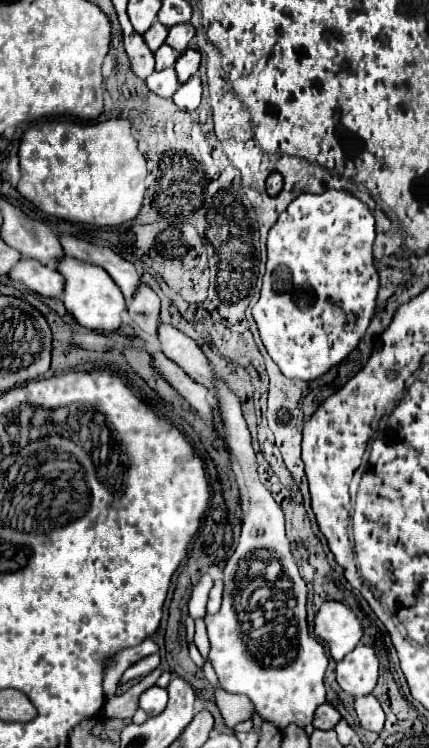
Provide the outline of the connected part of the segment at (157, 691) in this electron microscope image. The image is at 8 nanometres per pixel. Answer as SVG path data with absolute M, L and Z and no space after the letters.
M153 686L149 688L147 692L141 694L141 708L149 714L149 716L157 716L165 710L167 706L167 690L159 688L159 686Z

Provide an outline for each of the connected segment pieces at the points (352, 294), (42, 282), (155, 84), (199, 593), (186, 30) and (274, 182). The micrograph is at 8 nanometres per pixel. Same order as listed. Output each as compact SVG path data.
M327 190L323 194L297 196L267 236L267 270L263 276L261 298L251 314L267 354L279 366L283 376L315 380L331 366L345 360L357 348L365 334L379 292L379 276L373 266L371 246L375 240L375 218L369 208L345 190Z
M31 258L19 260L19 264L11 270L9 276L11 280L21 280L27 288L47 298L59 298L65 288L65 280L61 272L51 270Z
M165 68L161 72L153 72L147 80L147 88L163 98L171 98L177 88L179 88L179 80L177 80L177 74L175 74L175 68Z
M203 574L197 582L197 586L193 588L191 600L189 600L189 614L193 618L205 616L205 604L207 604L207 596L209 596L211 588L213 588L213 578L209 574Z
M177 24L169 30L169 36L165 42L177 52L185 52L189 48L193 36L195 36L195 28L191 24Z
M271 174L269 178L267 178L267 194L269 196L277 196L279 192L281 192L281 188L283 188L283 178L281 178L281 174Z

